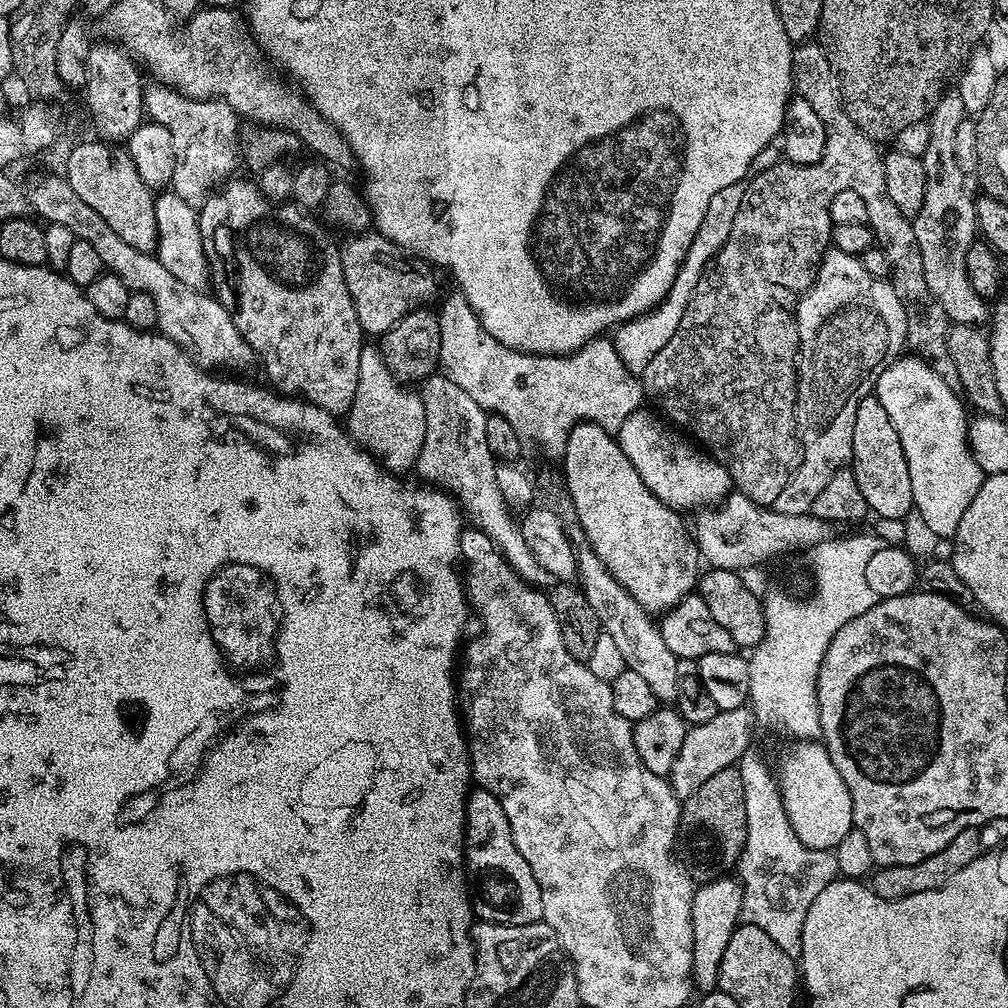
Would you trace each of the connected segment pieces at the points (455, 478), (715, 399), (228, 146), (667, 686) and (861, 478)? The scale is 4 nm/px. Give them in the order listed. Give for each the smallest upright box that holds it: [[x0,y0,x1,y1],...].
[[415,372,558,590],[642,42,960,506],[144,82,241,205],[576,546,678,701],[850,394,914,520]]

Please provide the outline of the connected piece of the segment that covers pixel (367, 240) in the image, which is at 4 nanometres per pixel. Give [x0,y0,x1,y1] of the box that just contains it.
[340,230,436,334]

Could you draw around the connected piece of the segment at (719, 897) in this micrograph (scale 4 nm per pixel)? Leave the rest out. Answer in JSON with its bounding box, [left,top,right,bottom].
[691,876,743,992]

